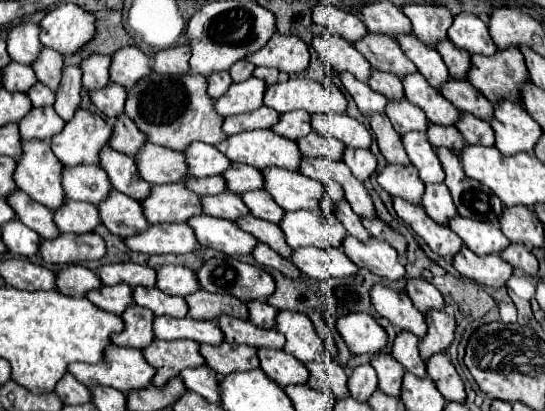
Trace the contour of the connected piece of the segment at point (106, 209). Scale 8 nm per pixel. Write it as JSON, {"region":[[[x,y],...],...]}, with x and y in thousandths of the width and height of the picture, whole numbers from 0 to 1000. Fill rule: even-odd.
{"region":[[[204,460],[200,474],[178,499],[185,543],[218,577],[237,577],[266,562],[273,543],[259,518],[255,489],[226,474],[215,460]]]}

